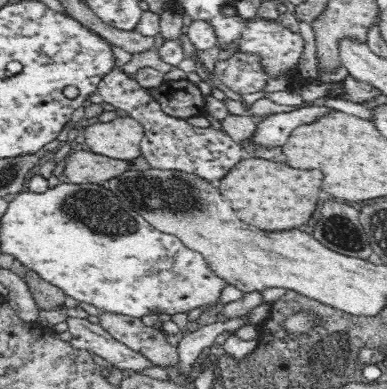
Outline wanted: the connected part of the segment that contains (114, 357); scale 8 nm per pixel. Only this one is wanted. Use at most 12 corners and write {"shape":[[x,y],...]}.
{"shape":[[68,318],[71,346],[121,371],[154,364],[113,338],[100,323]]}

